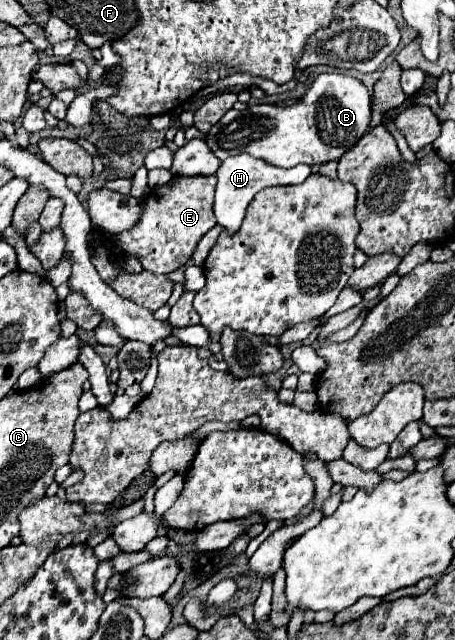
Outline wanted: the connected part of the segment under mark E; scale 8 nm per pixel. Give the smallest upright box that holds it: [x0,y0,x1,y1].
[99,175,221,275]

